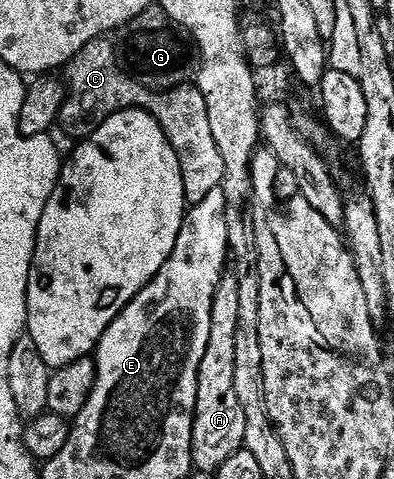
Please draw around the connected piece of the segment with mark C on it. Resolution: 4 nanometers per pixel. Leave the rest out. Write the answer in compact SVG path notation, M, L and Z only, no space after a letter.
M106 37L89 41L70 62L68 72L70 79L68 78L68 92L60 114L60 125L75 139L90 137L115 111L123 107L147 109L162 124L163 131L182 161L187 206L204 203L204 199L208 199L208 195L212 195L212 191L219 189L225 182L224 155L220 153L220 147L216 145L216 138L212 135L208 103L197 87L151 91L141 83L130 85L118 62L118 53Z

